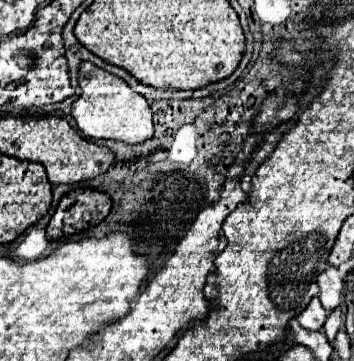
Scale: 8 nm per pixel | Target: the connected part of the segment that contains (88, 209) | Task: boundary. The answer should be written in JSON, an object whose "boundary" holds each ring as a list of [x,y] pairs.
{"boundary":[[[78,184],[70,188],[72,190],[64,194],[46,228],[49,240],[57,240],[96,226],[110,212],[112,200],[106,192]]]}

